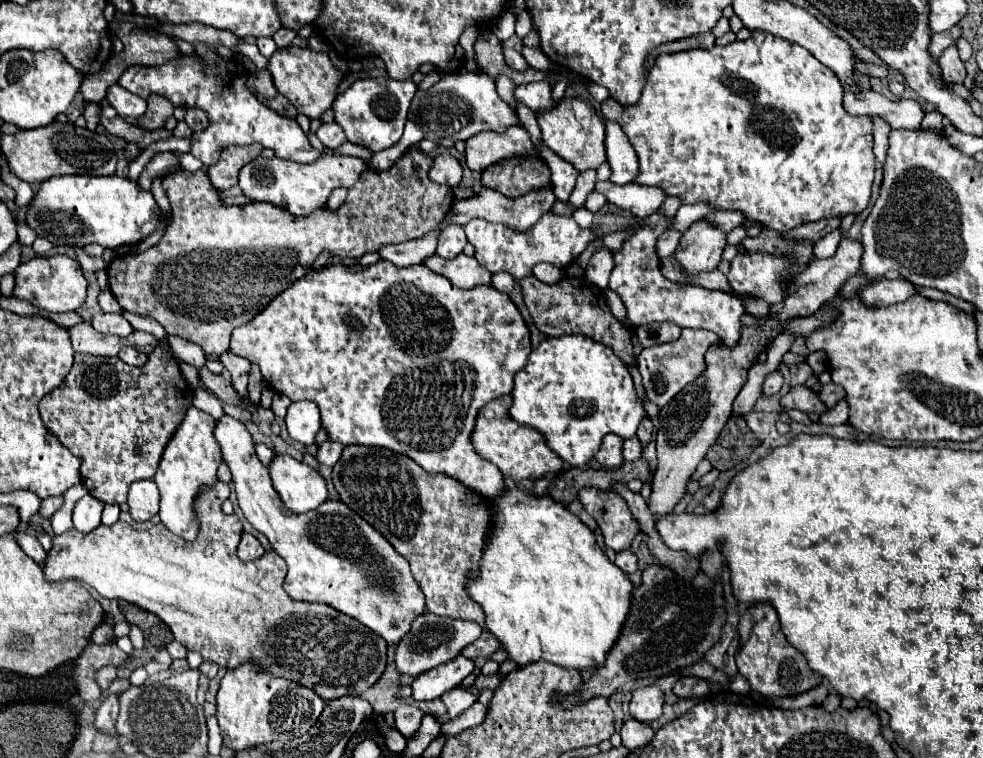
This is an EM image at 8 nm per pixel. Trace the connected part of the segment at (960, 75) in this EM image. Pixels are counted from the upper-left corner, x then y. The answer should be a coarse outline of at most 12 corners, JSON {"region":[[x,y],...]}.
{"region":[[956,45],[940,55],[942,77],[946,83],[964,81],[964,63]]}

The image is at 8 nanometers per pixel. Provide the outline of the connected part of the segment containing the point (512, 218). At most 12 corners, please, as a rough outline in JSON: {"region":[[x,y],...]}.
{"region":[[490,187],[456,201],[446,221],[530,229],[556,203],[552,187],[508,199]]}

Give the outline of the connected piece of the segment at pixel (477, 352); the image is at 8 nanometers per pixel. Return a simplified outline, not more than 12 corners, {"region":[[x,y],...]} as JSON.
{"region":[[424,265],[310,271],[232,333],[328,441],[486,497],[530,331]]}

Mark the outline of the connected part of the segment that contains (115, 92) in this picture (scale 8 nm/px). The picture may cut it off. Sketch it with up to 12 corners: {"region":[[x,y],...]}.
{"region":[[112,85],[106,99],[124,119],[146,113],[146,101]]}

